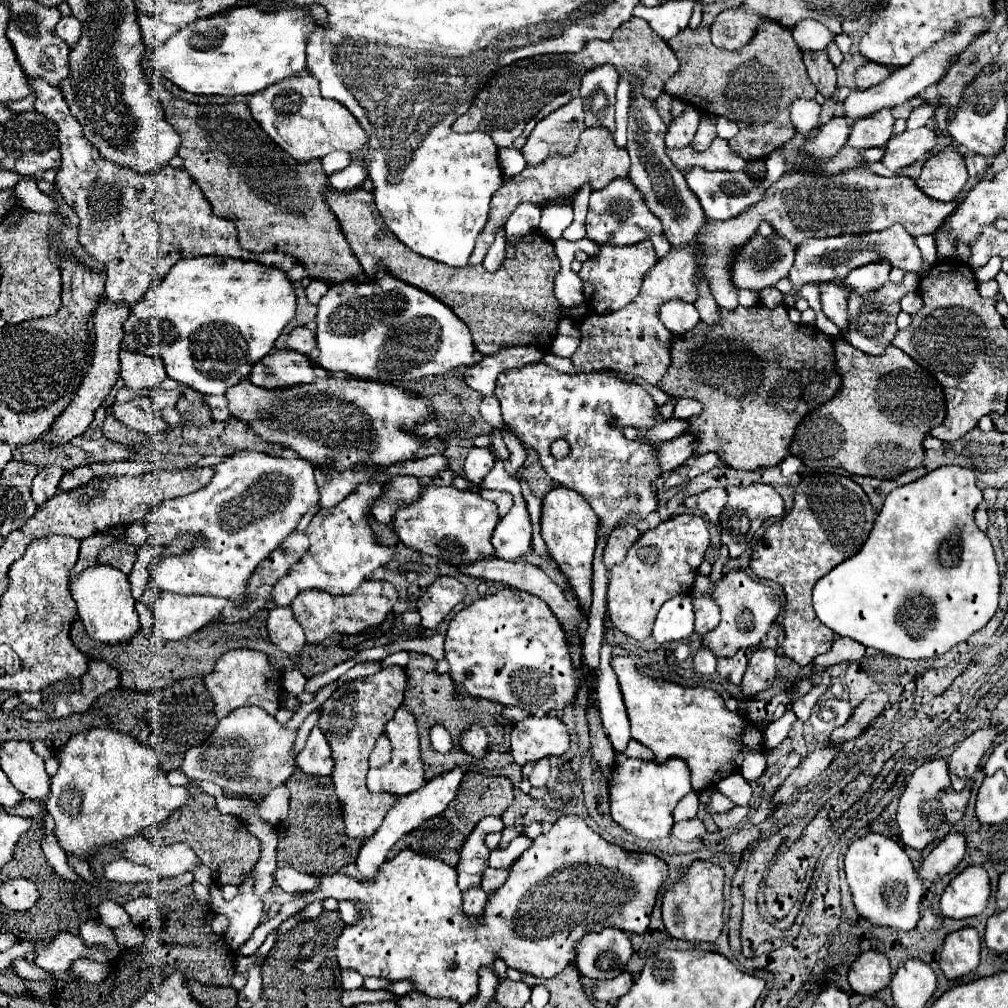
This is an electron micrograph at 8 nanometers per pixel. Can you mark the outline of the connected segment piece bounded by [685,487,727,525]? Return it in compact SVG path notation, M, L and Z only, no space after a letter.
M717 487L717 489L707 489L699 495L691 495L685 499L685 505L699 511L709 523L717 525L719 521L719 513L727 503L727 491Z

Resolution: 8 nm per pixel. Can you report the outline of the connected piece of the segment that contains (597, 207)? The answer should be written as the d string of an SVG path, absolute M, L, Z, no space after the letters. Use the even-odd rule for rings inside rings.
M615 179L607 187L593 191L587 213L587 237L599 245L633 245L643 239L651 239L659 257L671 249L661 221L645 205L643 193L631 183L631 179Z

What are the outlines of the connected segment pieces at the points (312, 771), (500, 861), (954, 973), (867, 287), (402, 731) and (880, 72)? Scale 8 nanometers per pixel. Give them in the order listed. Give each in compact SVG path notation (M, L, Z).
M313 727L305 749L297 755L297 767L309 775L331 775L334 768L331 747L319 727Z
M519 835L505 849L493 849L489 857L489 867L495 867L495 869L511 867L521 857L521 853L527 851L527 847L531 847L531 843L533 843L531 839L525 839L525 835Z
M965 927L949 933L939 955L939 967L945 977L957 979L973 973L979 965L979 949L979 935L975 927Z
M881 259L851 271L851 275L847 275L843 285L845 289L853 289L867 295L867 291L875 291L885 281L889 281L889 271L891 271L891 263L887 259Z
M399 707L395 717L385 725L383 733L391 743L391 759L386 767L369 769L369 773L367 773L369 791L371 793L391 793L391 795L405 795L405 793L417 791L425 783L425 775L423 775L415 717L407 711L407 707Z
M865 63L855 71L855 85L857 89L869 89L887 79L887 75L891 75L889 67L883 67L879 63Z

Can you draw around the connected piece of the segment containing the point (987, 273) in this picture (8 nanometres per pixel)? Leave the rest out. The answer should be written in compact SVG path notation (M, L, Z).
M991 257L989 263L975 273L977 281L983 283L983 281L989 281L989 279L995 279L995 275L1001 271L1001 261L1003 261L1003 259L999 259L999 257Z

